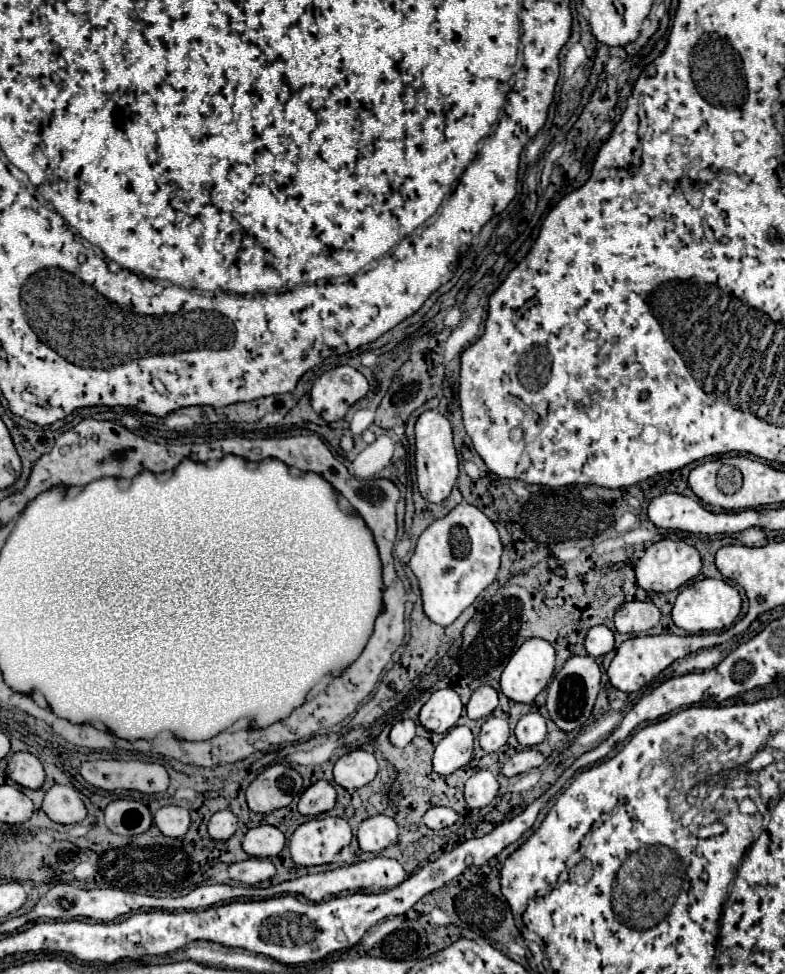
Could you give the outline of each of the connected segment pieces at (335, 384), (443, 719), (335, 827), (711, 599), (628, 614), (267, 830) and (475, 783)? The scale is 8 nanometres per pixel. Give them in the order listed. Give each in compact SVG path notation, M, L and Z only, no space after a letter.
M340 365L314 381L310 401L314 411L322 419L332 423L340 421L346 415L348 407L362 399L366 393L368 393L366 377L348 365Z
M440 689L432 693L426 705L420 709L420 723L426 731L448 733L462 713L462 701L456 691Z
M322 817L302 823L290 837L290 857L296 865L312 867L332 863L342 847L350 845L352 829L342 817Z
M702 579L702 581L686 585L678 593L674 609L672 609L672 621L676 623L676 627L680 627L688 633L722 631L734 623L734 619L740 613L740 607L742 607L740 593L730 583L720 581L720 579Z
M644 601L624 603L614 615L614 625L618 633L642 633L654 627L658 621L660 611L656 609L656 605Z
M260 825L248 829L242 847L252 857L274 857L284 849L284 833L274 825Z
M476 771L464 787L464 799L468 803L468 807L472 809L480 809L492 803L492 799L498 793L498 781L490 771Z

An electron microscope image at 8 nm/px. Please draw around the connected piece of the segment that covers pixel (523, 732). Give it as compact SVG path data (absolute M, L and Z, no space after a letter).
M528 713L518 721L514 735L516 735L518 743L524 747L538 745L546 737L546 719L540 713Z

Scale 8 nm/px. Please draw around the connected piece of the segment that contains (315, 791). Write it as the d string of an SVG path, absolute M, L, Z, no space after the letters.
M322 779L302 793L298 801L298 811L306 817L316 817L330 811L334 805L336 805L336 791L328 781Z

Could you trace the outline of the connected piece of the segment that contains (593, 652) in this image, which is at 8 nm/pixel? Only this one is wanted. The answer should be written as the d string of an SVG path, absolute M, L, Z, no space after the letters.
M606 625L592 627L586 635L586 651L590 657L600 657L606 655L614 649L614 637L612 631Z

